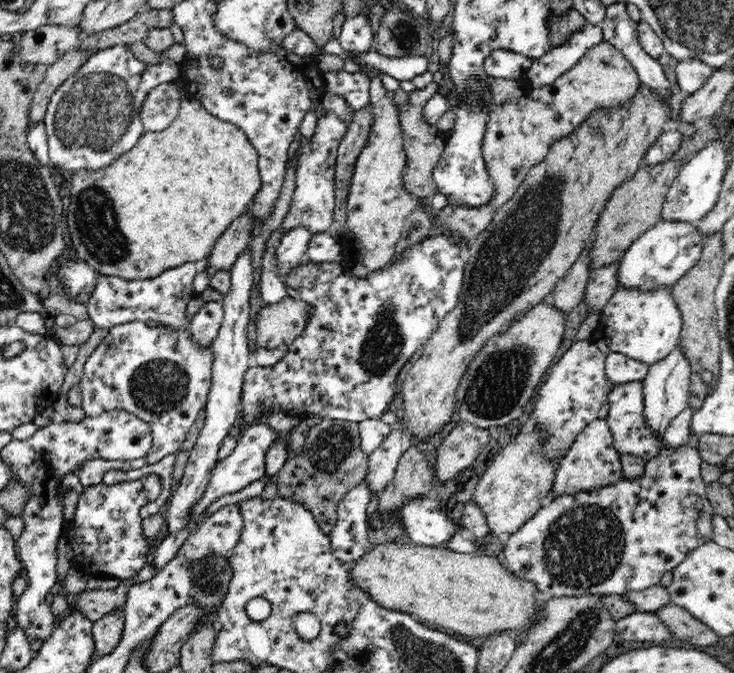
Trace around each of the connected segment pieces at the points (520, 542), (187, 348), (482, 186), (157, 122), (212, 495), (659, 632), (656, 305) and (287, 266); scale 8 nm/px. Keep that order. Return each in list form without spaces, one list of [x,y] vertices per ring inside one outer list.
[[[689,442],[682,444],[682,446],[670,446],[668,448],[664,444],[658,448],[656,456],[646,461],[644,472],[636,479],[622,478],[614,485],[607,485],[599,489],[592,489],[590,491],[580,491],[573,495],[562,495],[554,499],[551,503],[542,506],[536,511],[536,514],[527,520],[518,532],[511,534],[506,546],[503,548],[503,566],[512,571],[514,575],[521,579],[526,579],[534,586],[548,594],[550,598],[560,598],[569,596],[586,596],[586,595],[622,595],[630,591],[641,591],[660,584],[662,576],[666,572],[672,572],[678,564],[682,562],[695,548],[702,546],[704,543],[713,540],[714,527],[713,527],[713,506],[707,499],[707,484],[704,483],[700,474],[702,464],[701,456],[696,447],[692,446]]]
[[[134,321],[108,330],[84,366],[84,375],[78,384],[82,390],[81,410],[86,418],[114,410],[133,413],[150,426],[152,446],[146,456],[136,460],[88,458],[78,462],[74,473],[83,487],[101,483],[110,470],[136,470],[176,454],[198,413],[205,410],[211,388],[212,362],[211,350],[193,344],[189,329],[172,331],[170,327],[150,327],[145,322]]]
[[[490,92],[485,94],[485,102],[487,102],[486,109],[476,109],[476,107],[466,105],[457,106],[454,128],[449,132],[446,146],[432,172],[437,190],[450,198],[450,205],[471,204],[472,206],[480,206],[480,204],[488,202],[492,196],[494,183],[489,179],[490,175],[486,171],[482,152],[486,122],[488,122],[491,108],[494,107],[494,104],[491,104]]]
[[[173,82],[159,84],[148,93],[141,108],[146,132],[162,132],[174,122],[181,104],[180,96]]]
[[[303,419],[298,426],[289,430],[286,434],[274,431],[274,429],[266,423],[254,424],[246,428],[242,437],[237,440],[237,445],[234,447],[232,454],[224,458],[224,460],[218,461],[218,464],[214,467],[210,484],[208,484],[208,488],[206,488],[206,494],[202,495],[198,508],[196,508],[194,518],[204,507],[212,504],[217,498],[226,494],[239,492],[242,488],[252,484],[252,482],[263,478],[266,475],[266,453],[274,444],[282,443],[285,446],[287,459],[295,457],[302,450],[308,438],[308,431],[309,427],[305,424]]]
[[[638,610],[615,621],[614,631],[621,640],[636,642],[664,642],[672,638],[672,633],[656,614]]]
[[[618,289],[600,311],[604,337],[611,352],[618,352],[645,366],[654,366],[679,348],[682,317],[671,291],[656,289],[644,293]]]
[[[296,226],[296,228],[284,232],[275,252],[278,271],[282,278],[285,279],[290,270],[298,264],[302,254],[307,252],[312,237],[318,233],[320,232],[314,232],[307,226]]]

